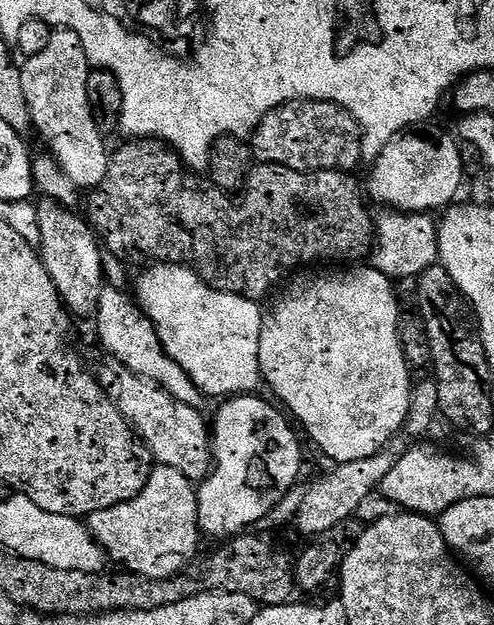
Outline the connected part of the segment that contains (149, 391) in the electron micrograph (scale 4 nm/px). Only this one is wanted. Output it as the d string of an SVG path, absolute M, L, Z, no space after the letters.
M131 371L125 373L113 395L117 398L120 413L128 415L137 425L139 423L142 440L151 451L152 458L162 466L183 471L194 481L204 480L212 472L215 449L211 429L209 433L202 412L175 400L153 379Z

